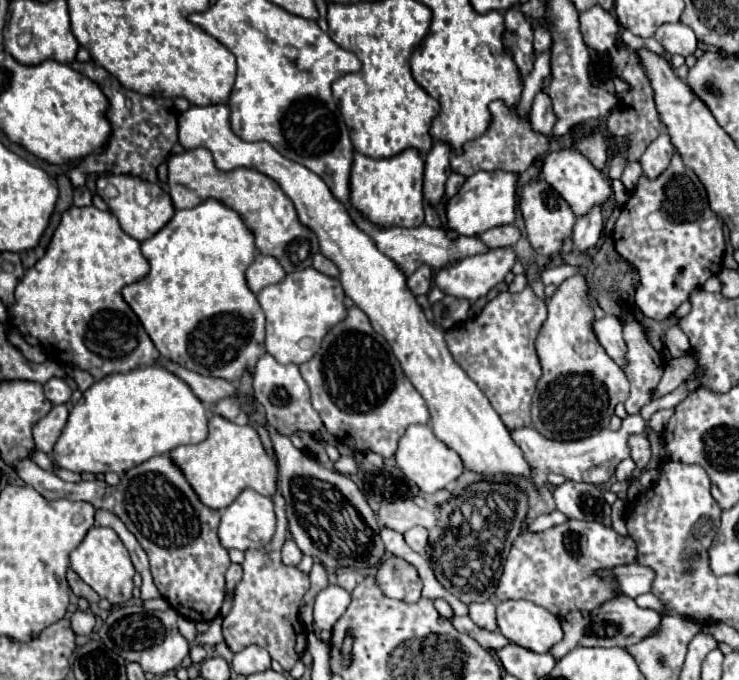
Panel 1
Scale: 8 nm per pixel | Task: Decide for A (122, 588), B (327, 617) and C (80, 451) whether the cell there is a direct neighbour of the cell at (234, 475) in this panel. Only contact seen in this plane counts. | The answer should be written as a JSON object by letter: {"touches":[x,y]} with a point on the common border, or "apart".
{"A":"apart","B":"apart","C":{"touches":[193,443]}}

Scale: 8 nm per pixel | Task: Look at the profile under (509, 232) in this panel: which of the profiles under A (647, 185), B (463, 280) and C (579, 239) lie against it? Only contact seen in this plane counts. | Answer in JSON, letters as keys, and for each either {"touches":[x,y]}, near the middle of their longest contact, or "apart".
{"A":"apart","B":{"touches":[500,247]},"C":"apart"}

